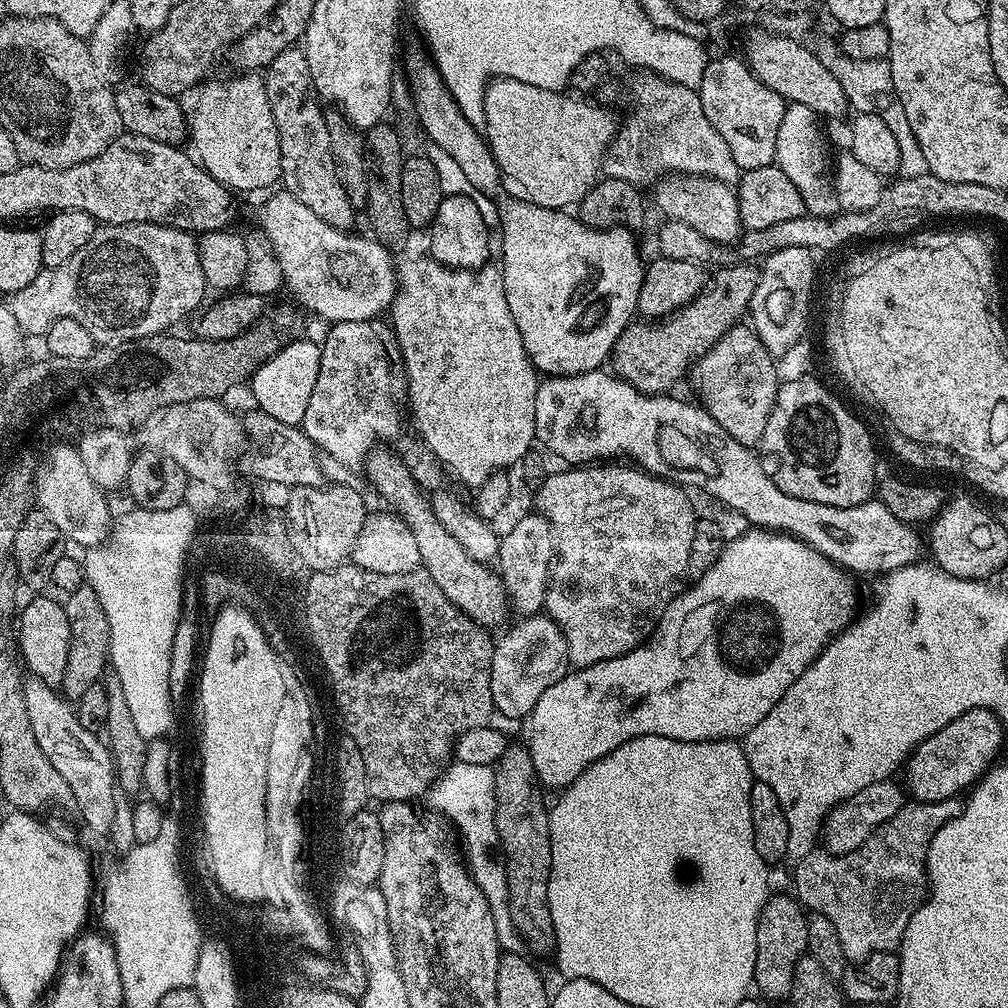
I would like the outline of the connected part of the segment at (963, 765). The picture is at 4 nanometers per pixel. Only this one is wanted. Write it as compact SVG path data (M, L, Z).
M988 708L966 710L966 714L954 718L950 726L942 726L938 734L926 738L926 742L912 751L902 769L903 783L911 799L921 804L933 804L959 797L960 791L971 789L997 763L996 755L1004 744L1004 732L1005 725Z

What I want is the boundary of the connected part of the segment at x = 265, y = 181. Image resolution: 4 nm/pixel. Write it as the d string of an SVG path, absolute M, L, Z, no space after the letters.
M256 74L233 77L217 84L205 83L199 89L196 113L190 116L190 144L192 140L196 147L195 159L229 190L239 193L271 189L271 184L280 180L280 147L263 79Z

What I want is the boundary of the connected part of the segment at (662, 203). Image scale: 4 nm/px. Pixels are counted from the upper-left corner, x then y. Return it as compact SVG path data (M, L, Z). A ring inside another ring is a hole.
M672 174L667 180L668 184L661 183L655 189L657 190L656 204L665 212L663 215L667 219L686 222L688 226L698 229L706 239L717 246L732 243L735 245L741 239L738 198L733 187L709 176Z

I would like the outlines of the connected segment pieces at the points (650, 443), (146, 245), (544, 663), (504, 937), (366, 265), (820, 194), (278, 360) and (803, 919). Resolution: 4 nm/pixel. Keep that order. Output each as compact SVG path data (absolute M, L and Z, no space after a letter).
M597 370L595 372L583 372L581 376L549 376L541 379L536 386L536 401L534 402L534 426L536 427L536 440L544 443L554 455L560 460L565 460L568 466L592 466L597 462L608 462L611 456L633 456L635 463L639 465L648 475L657 478L663 478L677 486L683 486L685 489L701 488L708 496L713 496L716 500L721 500L724 504L729 504L738 515L744 520L749 520L749 525L766 528L770 532L787 532L788 535L798 538L802 542L809 544L814 550L818 550L826 558L830 558L841 568L849 573L856 572L876 572L875 574L883 574L885 572L893 572L895 568L901 568L907 564L917 563L916 556L922 552L922 536L911 525L903 524L898 518L890 514L890 510L880 503L879 499L873 498L866 501L865 504L858 506L826 506L822 502L806 502L806 498L794 498L790 494L786 494L774 483L772 477L768 475L765 465L762 463L761 457L757 455L751 448L747 448L744 444L738 442L734 438L730 438L730 434L726 430L722 430L722 426L718 426L718 422L714 422L714 418L703 407L695 408L692 404L687 404L684 400L675 400L675 395L661 394L659 396L648 396L645 392L640 392L634 386L630 386L625 380L613 374L608 370Z
M105 224L97 227L96 233L90 238L90 242L86 242L86 246L82 250L78 250L78 254L74 254L74 258L70 258L70 262L66 262L57 268L44 268L34 278L34 282L30 282L30 286L22 286L22 290L11 293L10 299L7 301L7 306L14 314L14 318L18 322L21 332L25 334L31 334L31 332L42 334L48 327L50 327L50 325L54 322L58 322L58 318L74 318L74 322L82 322L82 326L86 326L86 330L90 330L90 338L94 338L97 345L107 346L110 344L121 344L122 342L130 342L131 340L137 340L138 338L159 336L167 333L169 329L171 329L168 328L171 324L178 323L187 312L194 311L193 313L195 313L197 309L205 303L204 292L206 293L207 288L208 283L202 274L202 262L200 261L198 240L193 233L185 232L178 228L169 228L166 225Z
M546 614L526 616L505 634L501 640L495 641L492 649L492 669L490 670L490 694L492 695L492 706L497 713L500 712L508 720L520 720L531 717L532 707L558 682L562 677L567 676L570 671L568 663L568 647L562 630Z
M455 761L429 789L426 800L458 828L464 840L466 867L486 894L501 949L518 951L523 949L524 943L510 918L507 861L499 847L497 827L494 826L495 776L495 769L491 765Z
M283 190L276 191L271 193L273 196L264 204L260 224L264 227L265 238L268 239L265 240L267 247L276 255L283 287L286 292L288 288L289 294L293 296L289 297L305 313L313 312L332 324L374 320L381 315L379 312L387 313L396 296L398 283L398 268L395 263L392 265L393 253L390 249L371 235L354 236L353 231L335 228L322 222L322 218L318 218L318 214L313 214L306 206L302 206L298 198Z
M789 103L782 114L782 126L778 126L774 163L794 186L798 186L807 215L831 218L840 212L840 203L834 160L831 155L828 157L828 140L820 123L822 117L808 106Z
M308 339L291 340L250 377L255 407L283 424L303 425L310 394L314 394L314 382L318 382L318 366L322 362L320 344Z
M769 895L768 901L760 911L758 930L756 931L756 965L751 972L751 979L756 979L756 988L765 1001L787 1001L792 995L794 970L798 966L801 956L808 950L808 916L795 895Z

